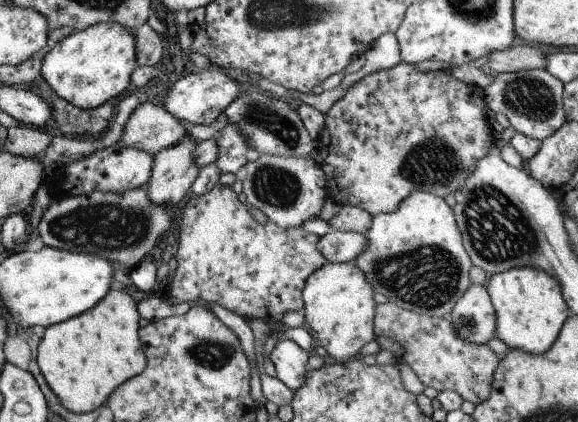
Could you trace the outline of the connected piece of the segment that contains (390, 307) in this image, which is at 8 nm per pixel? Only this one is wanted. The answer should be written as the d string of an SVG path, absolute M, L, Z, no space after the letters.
M390 302L377 304L374 316L374 340L381 350L391 352L401 364L407 364L417 374L425 388L432 387L438 392L455 391L463 400L473 404L481 404L491 394L491 385L495 369L499 366L497 355L487 344L473 344L464 341L456 332L456 327L449 316L441 318L421 316L419 313L402 309Z

